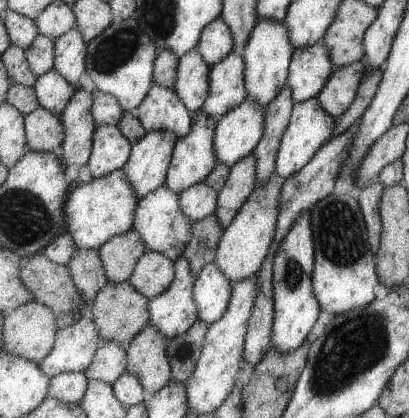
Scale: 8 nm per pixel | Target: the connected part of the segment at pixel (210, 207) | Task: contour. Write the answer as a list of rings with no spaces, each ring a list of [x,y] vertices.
[[[202,182],[180,194],[180,207],[193,224],[216,214],[219,207],[219,192]]]

